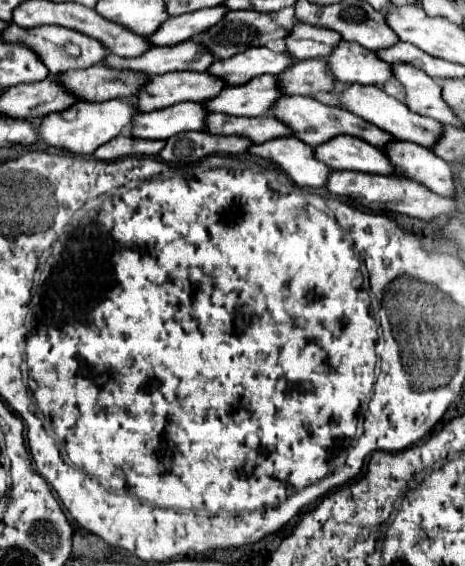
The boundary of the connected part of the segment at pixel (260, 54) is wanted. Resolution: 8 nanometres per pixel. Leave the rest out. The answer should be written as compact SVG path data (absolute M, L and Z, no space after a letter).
M252 47L248 53L238 53L228 61L214 61L206 73L218 75L226 85L242 85L258 75L278 75L282 73L292 59L288 53L274 53L266 47Z

